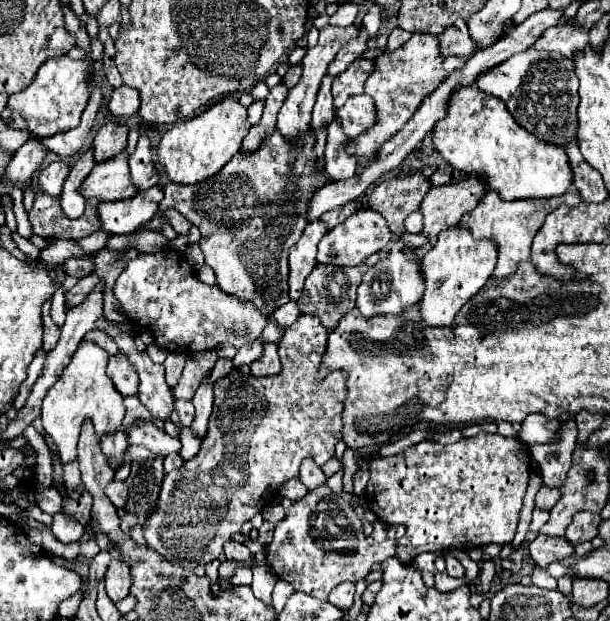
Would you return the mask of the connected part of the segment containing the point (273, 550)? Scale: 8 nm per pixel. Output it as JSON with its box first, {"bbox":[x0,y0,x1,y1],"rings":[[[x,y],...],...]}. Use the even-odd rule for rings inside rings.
{"bbox":[267,483,395,601],"rings":[[[323,483],[323,487],[315,487],[307,491],[303,499],[295,501],[295,505],[287,509],[283,521],[275,525],[273,541],[267,549],[267,563],[271,571],[279,579],[289,581],[295,591],[327,601],[335,585],[343,581],[357,583],[369,575],[373,563],[383,563],[393,555],[395,541],[387,539],[383,543],[369,545],[363,535],[361,519],[353,507]]]}

